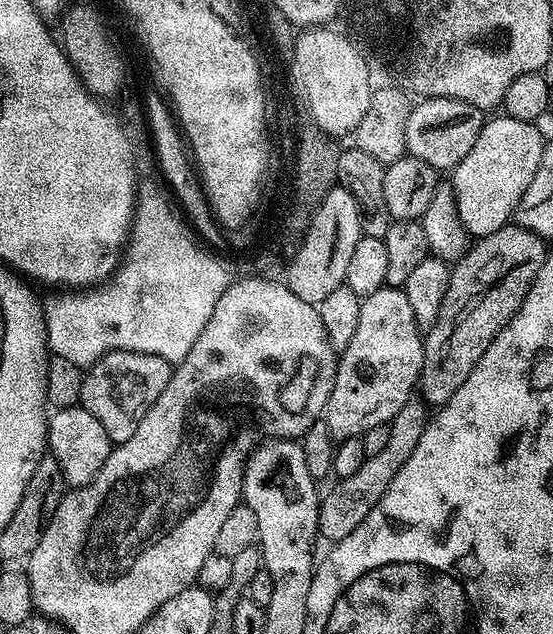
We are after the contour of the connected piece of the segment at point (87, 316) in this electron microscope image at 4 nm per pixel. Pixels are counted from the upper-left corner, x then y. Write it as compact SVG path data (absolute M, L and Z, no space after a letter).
M148 186L138 191L133 245L129 250L131 262L126 261L114 275L110 283L111 294L101 294L98 290L61 292L57 298L43 302L47 349L52 355L61 356L80 368L89 368L97 359L104 358L114 350L152 354L161 356L166 362L178 364L185 360L185 356L189 356L189 348L197 344L197 336L201 336L205 324L209 324L209 316L213 316L217 300L221 300L221 294L231 285L233 278L232 275L227 275L226 268L214 258L215 254L200 245L188 223L175 215L175 210L171 207L172 199L167 199L161 191L159 186Z

